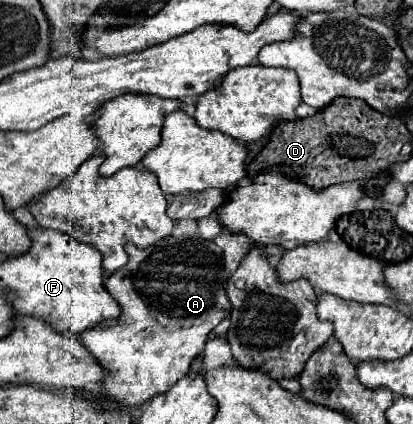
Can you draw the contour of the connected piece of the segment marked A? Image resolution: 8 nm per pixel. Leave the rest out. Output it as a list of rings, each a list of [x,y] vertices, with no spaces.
[[[166,236],[144,250],[126,244],[126,252],[130,258],[128,264],[110,274],[104,282],[108,294],[112,294],[112,298],[120,304],[122,314],[114,322],[100,322],[88,328],[80,336],[80,342],[98,360],[98,364],[108,370],[102,380],[104,396],[110,402],[134,408],[164,394],[168,386],[172,388],[172,384],[186,376],[192,360],[202,352],[208,334],[230,314],[232,306],[224,290],[222,252],[212,240]]]

